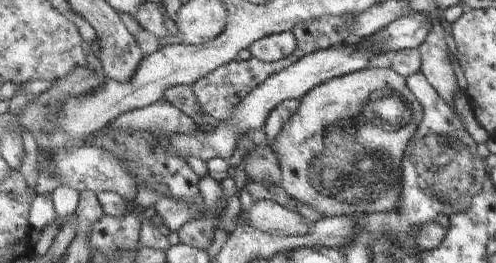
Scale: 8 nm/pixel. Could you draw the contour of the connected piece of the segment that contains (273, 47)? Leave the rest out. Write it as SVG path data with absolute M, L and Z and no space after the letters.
M286 31L258 40L249 49L253 57L267 63L278 62L292 56L298 48L293 31Z

